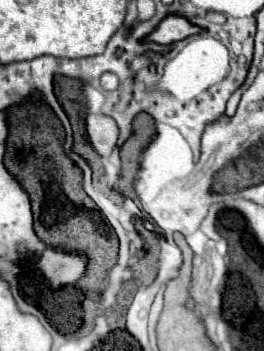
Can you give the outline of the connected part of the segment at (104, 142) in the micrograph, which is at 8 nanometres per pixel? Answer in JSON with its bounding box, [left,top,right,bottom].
[84,114,118,156]

